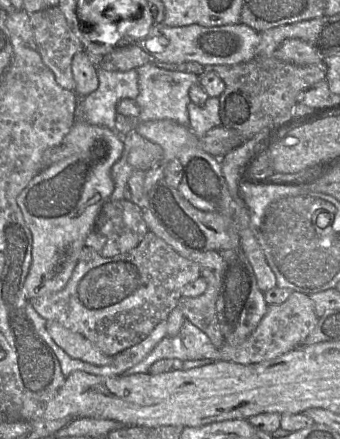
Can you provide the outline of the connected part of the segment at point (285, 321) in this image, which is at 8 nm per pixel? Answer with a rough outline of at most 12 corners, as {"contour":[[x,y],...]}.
{"contour":[[310,296],[268,305],[220,360],[248,365],[301,345],[318,323]]}

